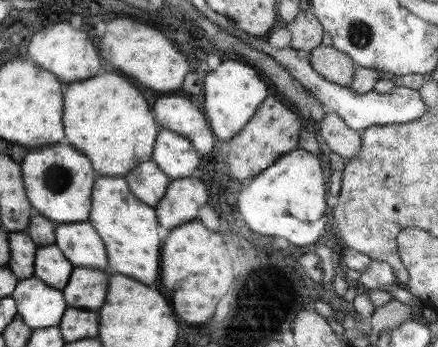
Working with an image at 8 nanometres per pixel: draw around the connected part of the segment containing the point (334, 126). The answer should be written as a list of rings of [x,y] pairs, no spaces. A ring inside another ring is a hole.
[[[332,112],[321,119],[319,137],[332,153],[339,156],[343,162],[353,160],[359,154],[361,146],[361,131],[355,131],[345,126],[345,123]]]

